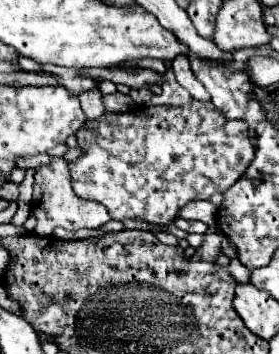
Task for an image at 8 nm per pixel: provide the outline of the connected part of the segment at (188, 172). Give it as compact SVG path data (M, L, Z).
M200 101L184 107L138 107L128 113L104 113L94 121L86 121L76 137L78 145L84 147L84 155L70 167L74 193L102 203L116 221L144 217L150 223L168 225L186 203L210 199L214 193L232 187L254 157L246 123L230 121L212 103Z

